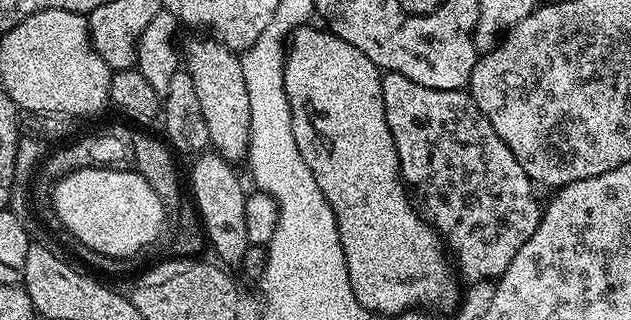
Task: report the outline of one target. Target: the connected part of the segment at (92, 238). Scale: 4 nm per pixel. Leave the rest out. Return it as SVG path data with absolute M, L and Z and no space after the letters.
M86 168L71 172L55 185L49 200L55 203L55 216L67 227L72 241L89 246L103 256L135 256L142 248L149 247L163 228L165 209L157 190L153 190L141 174L125 172L122 168Z

